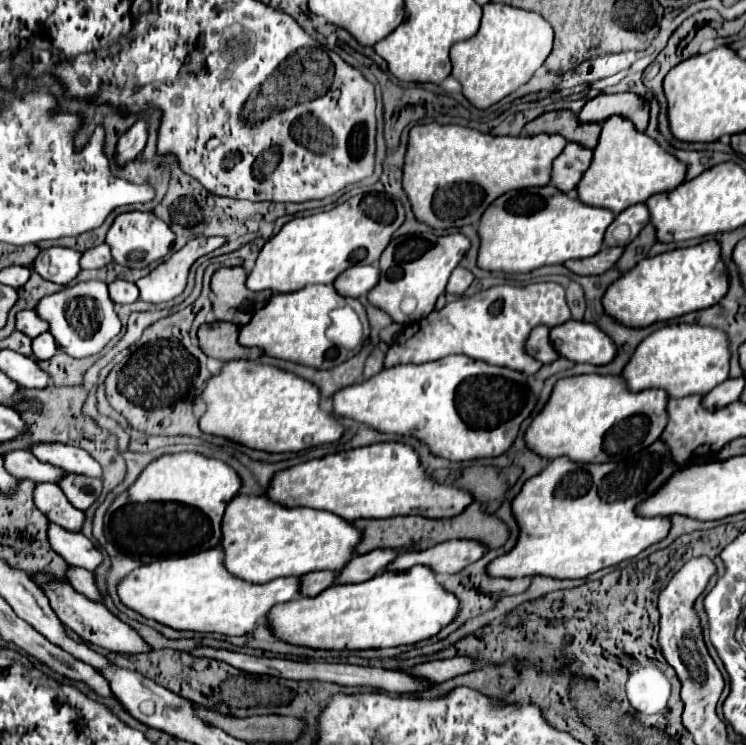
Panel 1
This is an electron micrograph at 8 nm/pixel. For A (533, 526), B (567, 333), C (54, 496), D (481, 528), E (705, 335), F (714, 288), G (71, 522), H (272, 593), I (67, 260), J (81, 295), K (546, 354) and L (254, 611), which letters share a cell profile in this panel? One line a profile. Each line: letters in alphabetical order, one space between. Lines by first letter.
A
B
C G
D
E
F
H L
I
J
K

